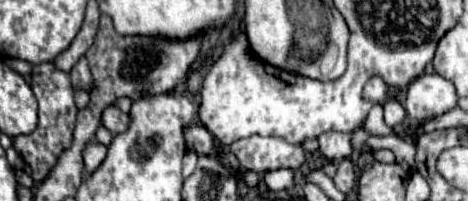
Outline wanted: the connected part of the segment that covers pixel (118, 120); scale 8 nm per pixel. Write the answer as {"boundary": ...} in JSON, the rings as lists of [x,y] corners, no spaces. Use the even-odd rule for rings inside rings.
{"boundary":[[[111,105],[103,111],[103,125],[111,131],[111,133],[121,133],[121,131],[127,131],[129,127],[129,115],[125,115],[119,107]]]}

